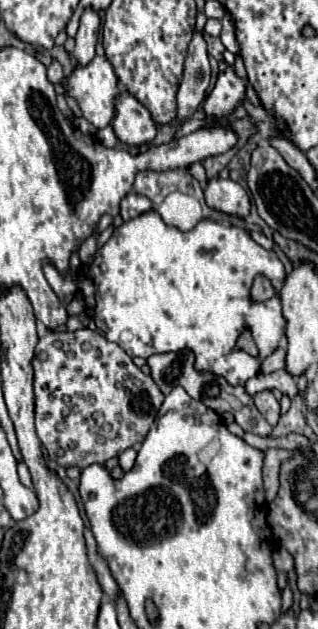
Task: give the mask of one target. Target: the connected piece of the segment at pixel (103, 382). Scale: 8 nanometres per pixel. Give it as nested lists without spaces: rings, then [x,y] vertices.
[[[90,329],[44,335],[34,357],[36,433],[48,455],[62,467],[104,465],[128,447],[138,447],[158,409],[162,391],[144,375],[122,347]]]

